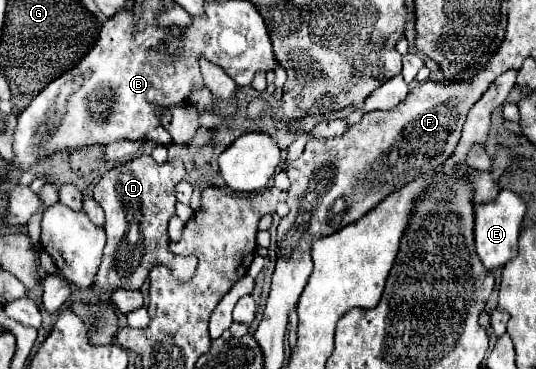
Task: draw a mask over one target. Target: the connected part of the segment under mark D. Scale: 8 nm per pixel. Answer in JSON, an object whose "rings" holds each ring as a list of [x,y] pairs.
{"rings":[[[140,155],[120,167],[104,173],[94,187],[94,199],[102,205],[106,221],[106,247],[100,269],[94,279],[94,293],[102,297],[112,289],[140,289],[154,265],[170,265],[174,277],[188,281],[197,267],[196,257],[175,256],[168,249],[168,221],[174,215],[174,189],[184,179],[186,169],[180,159],[158,165],[150,155]]]}

